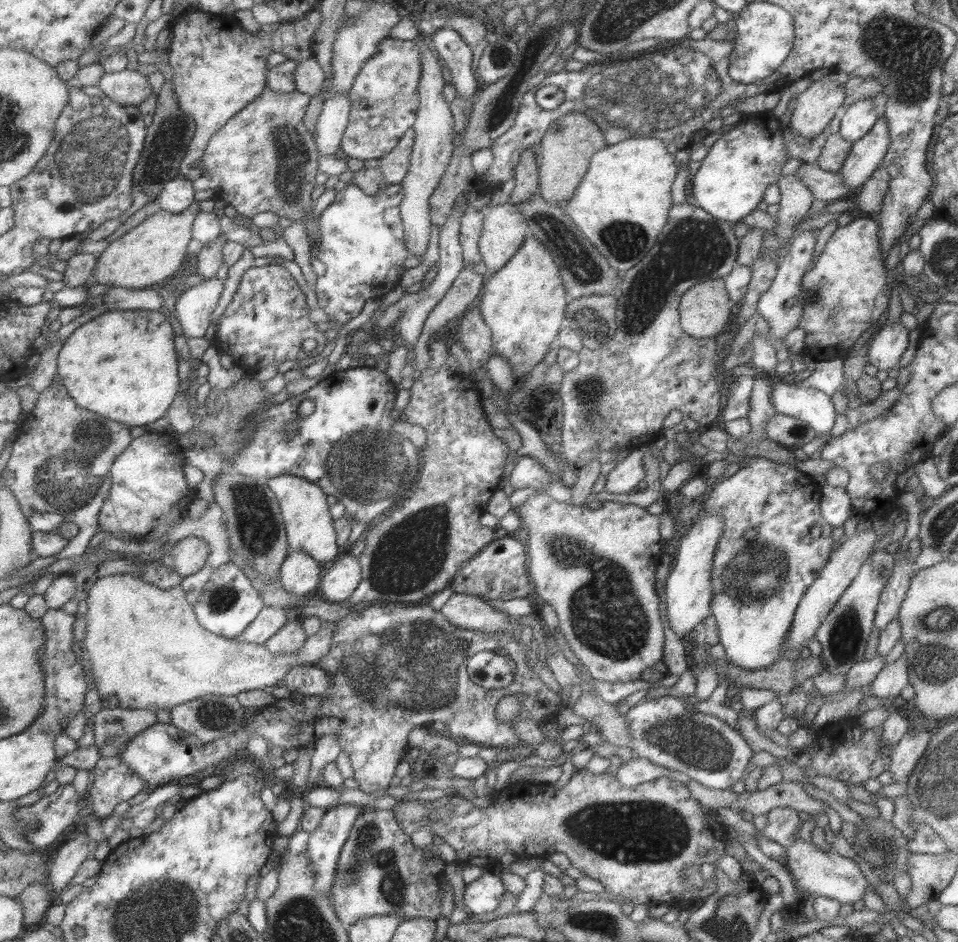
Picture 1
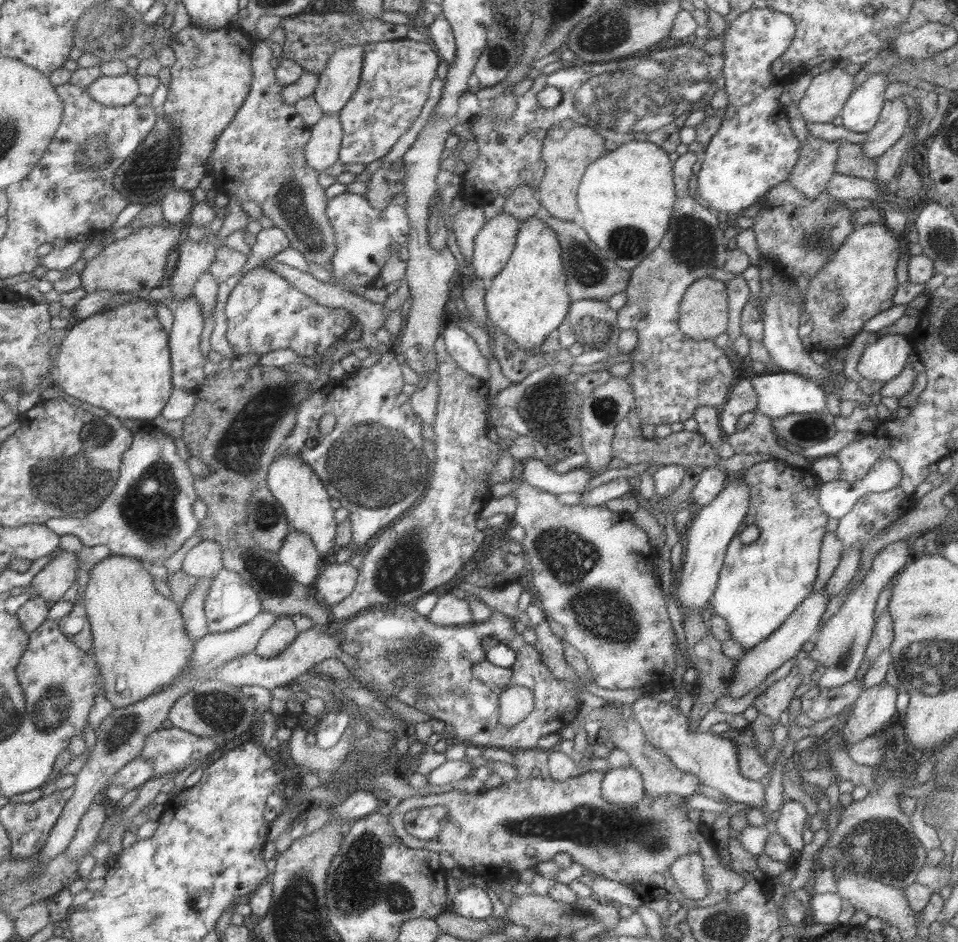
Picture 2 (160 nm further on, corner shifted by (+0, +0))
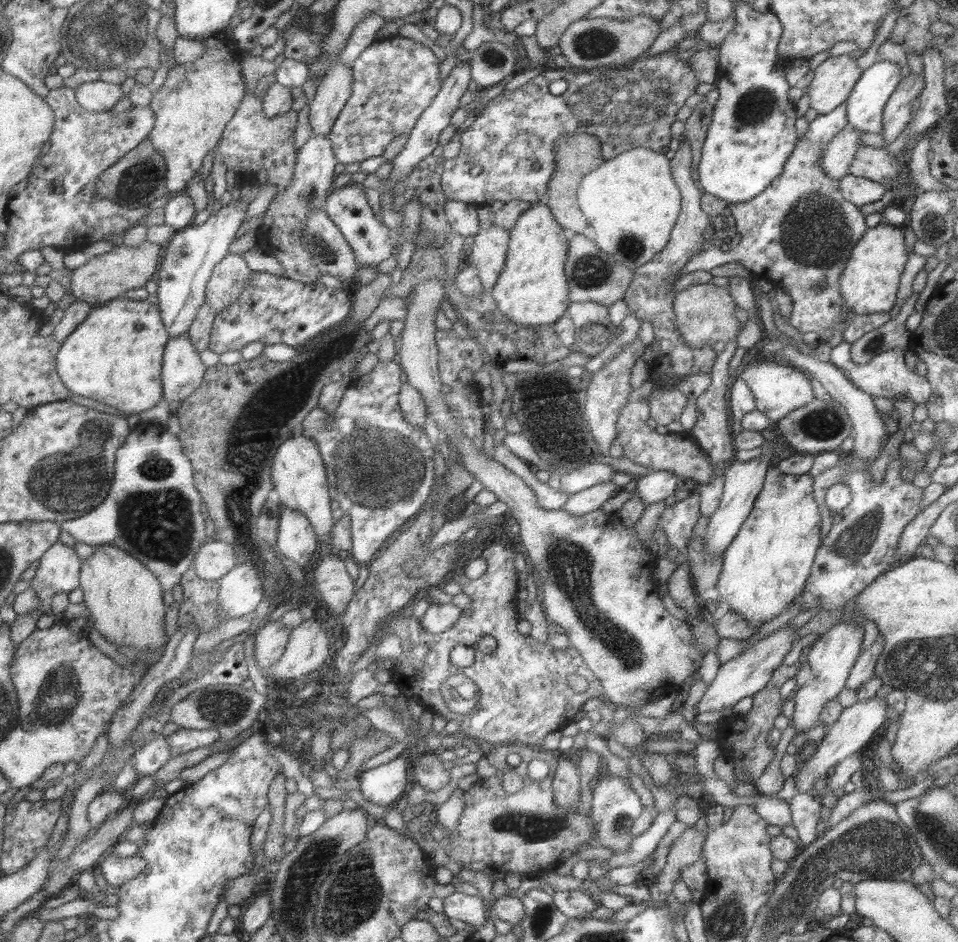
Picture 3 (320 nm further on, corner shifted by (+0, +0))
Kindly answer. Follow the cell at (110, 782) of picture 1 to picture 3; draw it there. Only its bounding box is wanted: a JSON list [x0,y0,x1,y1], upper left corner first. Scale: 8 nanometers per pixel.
[133,734,173,776]

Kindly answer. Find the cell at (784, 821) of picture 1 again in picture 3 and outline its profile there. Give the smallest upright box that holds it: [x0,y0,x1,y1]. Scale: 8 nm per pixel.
[789,793,822,844]

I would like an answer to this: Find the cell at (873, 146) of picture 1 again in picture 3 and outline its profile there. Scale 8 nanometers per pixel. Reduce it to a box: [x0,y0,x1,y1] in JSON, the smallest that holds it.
[882,72,924,146]

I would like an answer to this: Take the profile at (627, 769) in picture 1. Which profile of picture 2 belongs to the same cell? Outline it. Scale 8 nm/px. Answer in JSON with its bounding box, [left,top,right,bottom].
[600,766,644,806]

